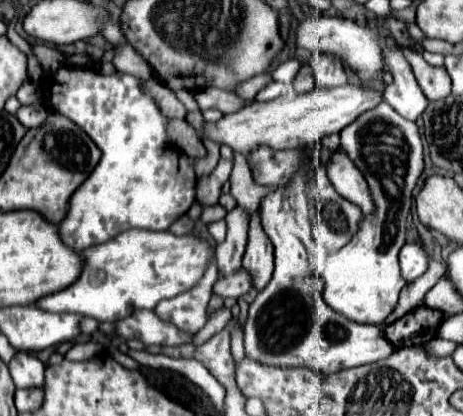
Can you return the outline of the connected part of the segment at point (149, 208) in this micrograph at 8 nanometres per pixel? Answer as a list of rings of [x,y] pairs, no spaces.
[[[60,67],[44,79],[44,85],[44,95],[48,97],[52,109],[70,117],[78,127],[82,127],[102,151],[100,163],[96,165],[94,173],[90,173],[90,177],[82,183],[82,187],[74,191],[74,197],[70,197],[68,213],[58,225],[58,235],[62,243],[66,243],[66,247],[82,251],[92,245],[106,243],[128,229],[166,231],[172,221],[176,221],[192,207],[196,199],[196,173],[192,169],[192,163],[182,151],[170,147],[170,139],[166,135],[168,119],[142,91],[138,77],[130,77],[128,73],[102,75],[92,69]]]

